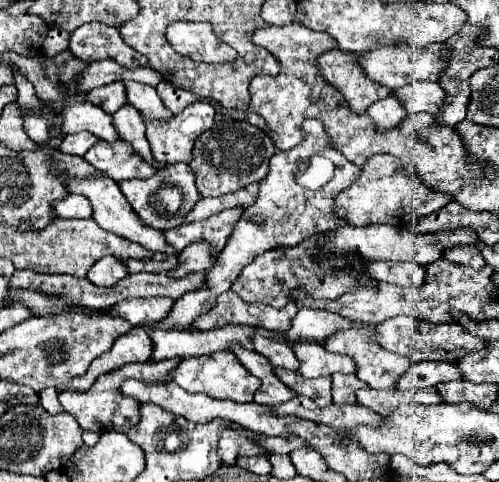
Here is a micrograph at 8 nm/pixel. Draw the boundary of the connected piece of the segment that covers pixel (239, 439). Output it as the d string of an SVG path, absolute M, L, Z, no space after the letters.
M226 428L220 434L220 442L218 442L218 454L222 458L224 464L232 466L236 464L238 456L252 456L252 454L264 454L264 450L260 446L254 446L252 438L246 436L246 432L238 434L230 428Z

